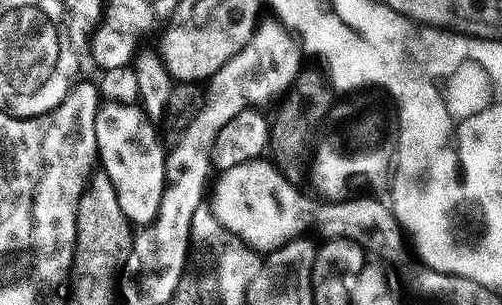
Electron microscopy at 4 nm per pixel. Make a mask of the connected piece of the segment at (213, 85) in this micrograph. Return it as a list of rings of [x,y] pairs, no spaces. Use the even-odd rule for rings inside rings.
[[[274,16],[263,17],[255,26],[248,44],[244,44],[244,48],[236,52],[236,56],[232,56],[232,60],[223,64],[205,83],[204,97],[198,108],[198,115],[171,145],[174,147],[169,147],[165,162],[166,188],[161,194],[157,216],[162,218],[162,222],[170,222],[170,218],[174,218],[182,234],[191,234],[192,217],[202,206],[206,182],[208,181],[208,186],[211,181],[212,144],[216,144],[220,128],[224,128],[224,124],[228,124],[228,120],[232,120],[234,114],[251,108],[266,108],[269,102],[277,103],[299,81],[298,69],[302,66],[304,50],[299,39],[297,42],[290,35],[290,28]]]

